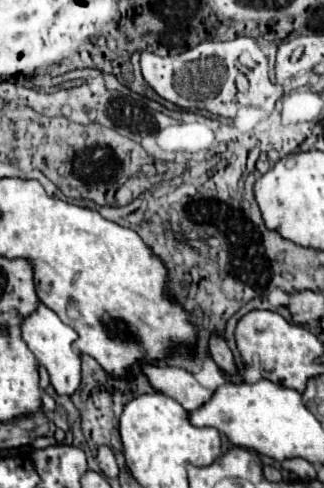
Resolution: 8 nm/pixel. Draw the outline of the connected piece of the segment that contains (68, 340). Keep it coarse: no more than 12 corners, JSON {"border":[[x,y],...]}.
{"border":[[45,305],[23,321],[59,395],[81,385],[77,333]]}

